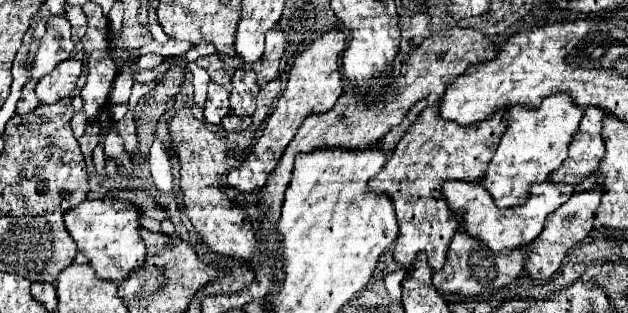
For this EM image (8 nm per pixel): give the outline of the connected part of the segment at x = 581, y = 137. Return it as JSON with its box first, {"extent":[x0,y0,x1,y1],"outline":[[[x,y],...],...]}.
{"extent":[551,107,605,185],"outline":[[[587,107],[577,133],[571,139],[569,155],[563,161],[561,169],[551,175],[553,183],[567,183],[579,185],[585,177],[597,171],[599,161],[605,155],[603,139],[601,139],[601,123],[603,123],[603,109]]]}

